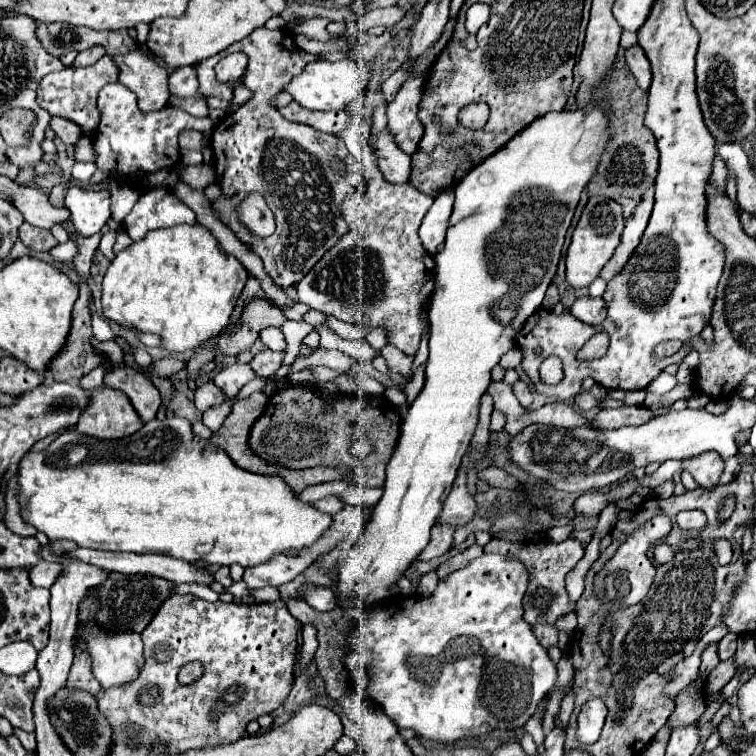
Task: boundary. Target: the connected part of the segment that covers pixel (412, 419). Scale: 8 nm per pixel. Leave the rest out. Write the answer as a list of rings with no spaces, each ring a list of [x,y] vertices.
[[[596,106],[578,108],[574,112],[548,112],[514,136],[494,156],[478,164],[478,168],[472,168],[458,182],[458,188],[454,188],[456,202],[446,232],[446,244],[444,250],[434,256],[436,288],[428,310],[430,356],[426,362],[426,384],[402,422],[396,450],[386,468],[384,496],[376,504],[360,544],[354,546],[354,552],[340,564],[338,592],[344,598],[360,598],[370,604],[380,602],[390,594],[390,588],[406,572],[410,562],[426,548],[430,528],[436,524],[456,478],[456,470],[470,448],[478,424],[480,398],[490,386],[490,370],[498,364],[500,356],[514,346],[514,336],[522,330],[528,316],[540,308],[544,292],[556,274],[574,208],[584,186],[594,176],[600,154],[610,138],[606,122],[606,112]]]

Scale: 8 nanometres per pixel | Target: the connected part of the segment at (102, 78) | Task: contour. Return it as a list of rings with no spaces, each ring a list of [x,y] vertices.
[[[106,54],[94,66],[88,66],[88,68],[64,68],[60,72],[54,72],[54,74],[44,76],[38,82],[36,100],[52,116],[60,116],[60,118],[66,118],[66,120],[78,124],[82,128],[82,134],[90,138],[92,132],[96,132],[96,128],[100,124],[100,110],[96,106],[98,90],[104,84],[116,82],[116,80],[118,80],[118,68],[112,62],[112,58]]]

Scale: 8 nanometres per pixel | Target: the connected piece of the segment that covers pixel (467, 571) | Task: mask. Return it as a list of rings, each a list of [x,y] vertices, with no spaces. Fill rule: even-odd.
[[[484,554],[476,560],[472,560],[470,564],[466,564],[464,568],[452,572],[450,576],[446,576],[444,580],[438,582],[438,588],[426,596],[426,598],[402,598],[396,604],[380,604],[374,606],[370,610],[368,618],[362,618],[356,628],[348,634],[348,644],[350,644],[350,652],[344,656],[344,665],[348,669],[348,674],[355,667],[360,667],[366,671],[368,676],[359,683],[350,680],[355,686],[353,690],[358,695],[366,694],[370,700],[378,700],[380,696],[380,708],[384,710],[384,714],[398,726],[398,728],[410,728],[414,730],[420,738],[426,740],[434,740],[440,744],[454,744],[458,740],[464,738],[472,738],[472,736],[480,736],[492,730],[508,730],[508,728],[522,728],[534,714],[534,710],[538,708],[538,702],[552,690],[554,682],[556,682],[556,666],[550,660],[548,652],[538,644],[532,626],[528,622],[524,622],[522,614],[522,598],[526,594],[528,588],[528,580],[530,574],[526,572],[526,566],[520,560],[508,558],[508,556],[500,556],[500,554]]]

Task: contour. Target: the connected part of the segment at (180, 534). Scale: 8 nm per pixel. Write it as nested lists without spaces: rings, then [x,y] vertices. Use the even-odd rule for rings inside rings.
[[[166,418],[166,420],[150,420],[144,424],[144,428],[140,428],[136,434],[122,438],[122,440],[98,440],[98,438],[90,438],[90,436],[82,436],[76,430],[66,430],[64,434],[60,434],[54,442],[50,442],[44,450],[40,452],[28,452],[18,466],[18,504],[20,504],[20,514],[24,518],[24,522],[32,524],[38,532],[44,532],[48,536],[48,540],[72,540],[78,546],[86,546],[86,548],[94,548],[94,550],[112,550],[112,552],[136,552],[136,554],[170,554],[188,562],[196,562],[196,560],[204,560],[208,564],[222,564],[222,566],[230,566],[230,564],[240,564],[244,568],[248,566],[256,566],[262,562],[268,562],[272,556],[282,554],[290,548],[302,550],[306,546],[312,546],[332,524],[332,518],[316,508],[312,508],[310,504],[300,502],[298,498],[294,498],[294,490],[290,490],[278,476],[256,476],[252,472],[246,472],[242,468],[238,468],[230,456],[214,446],[208,440],[198,438],[196,434],[192,434],[192,426],[186,418]]]

